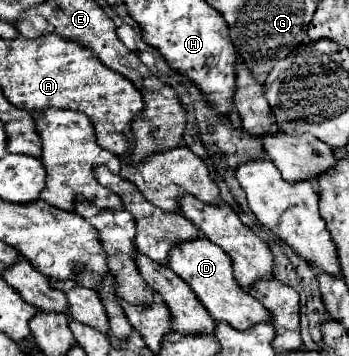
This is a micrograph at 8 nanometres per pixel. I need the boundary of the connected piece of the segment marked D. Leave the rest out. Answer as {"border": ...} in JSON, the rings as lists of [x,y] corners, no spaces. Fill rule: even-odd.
{"border":[[[199,236],[191,242],[181,242],[169,252],[169,266],[171,270],[181,276],[191,290],[197,294],[201,304],[207,308],[211,318],[215,322],[227,322],[235,330],[247,330],[259,322],[271,322],[271,314],[259,300],[251,298],[247,290],[243,290],[235,276],[233,276],[233,264],[231,258],[213,242],[209,242],[205,236]]]}

